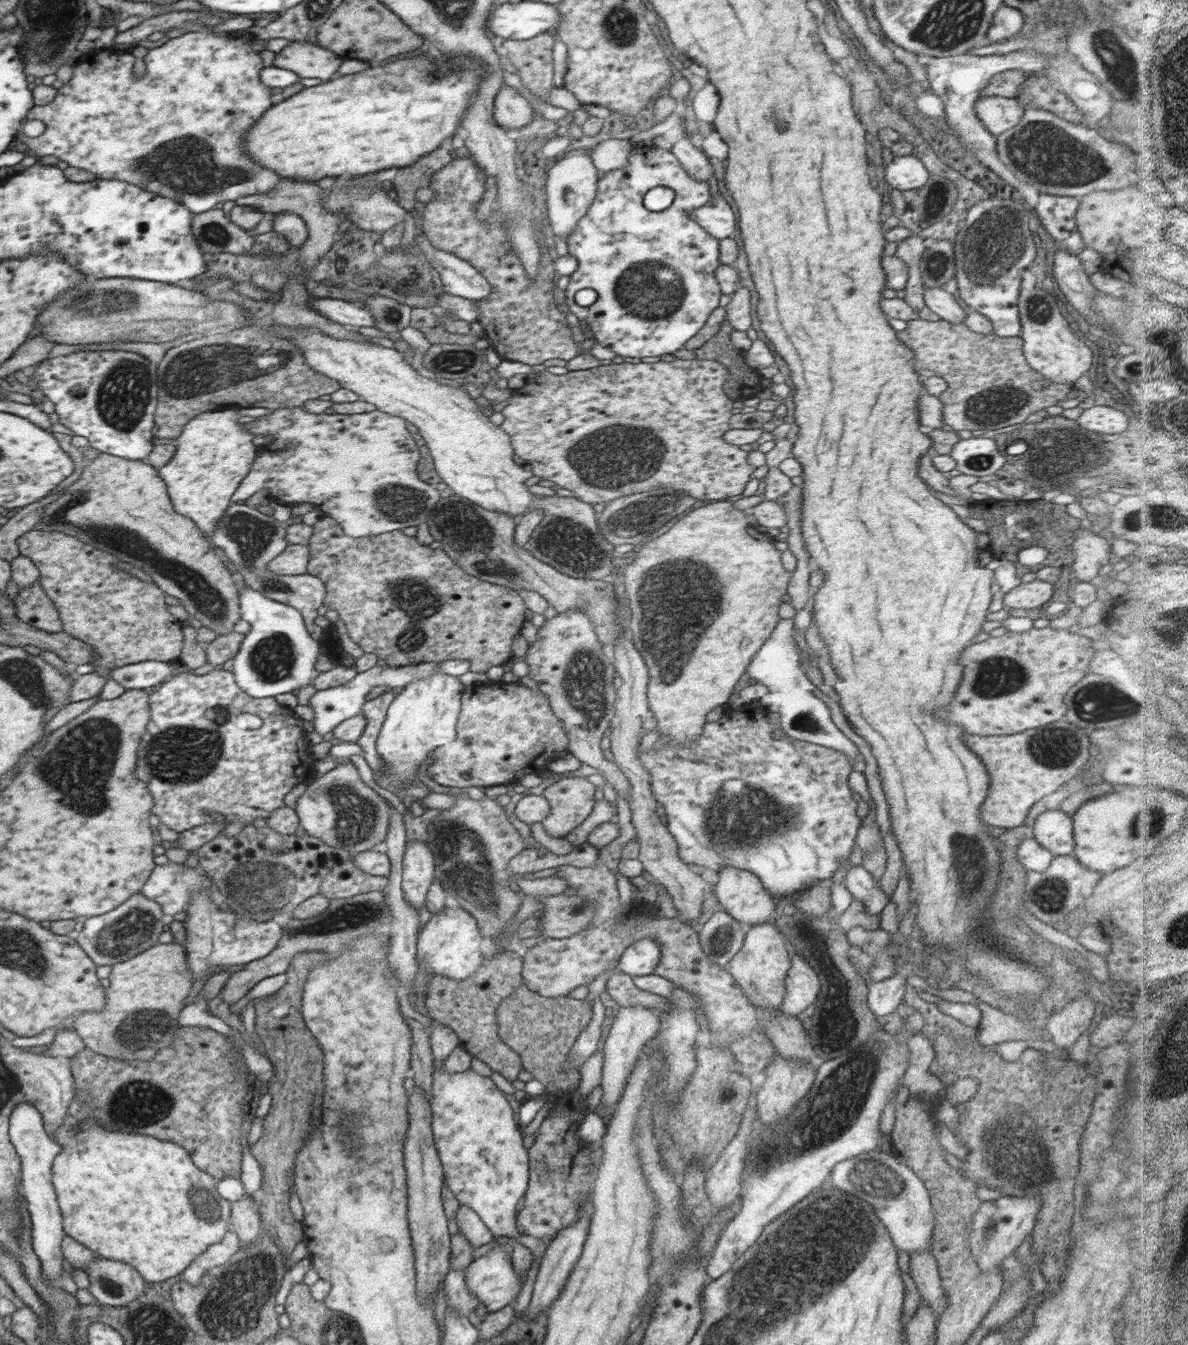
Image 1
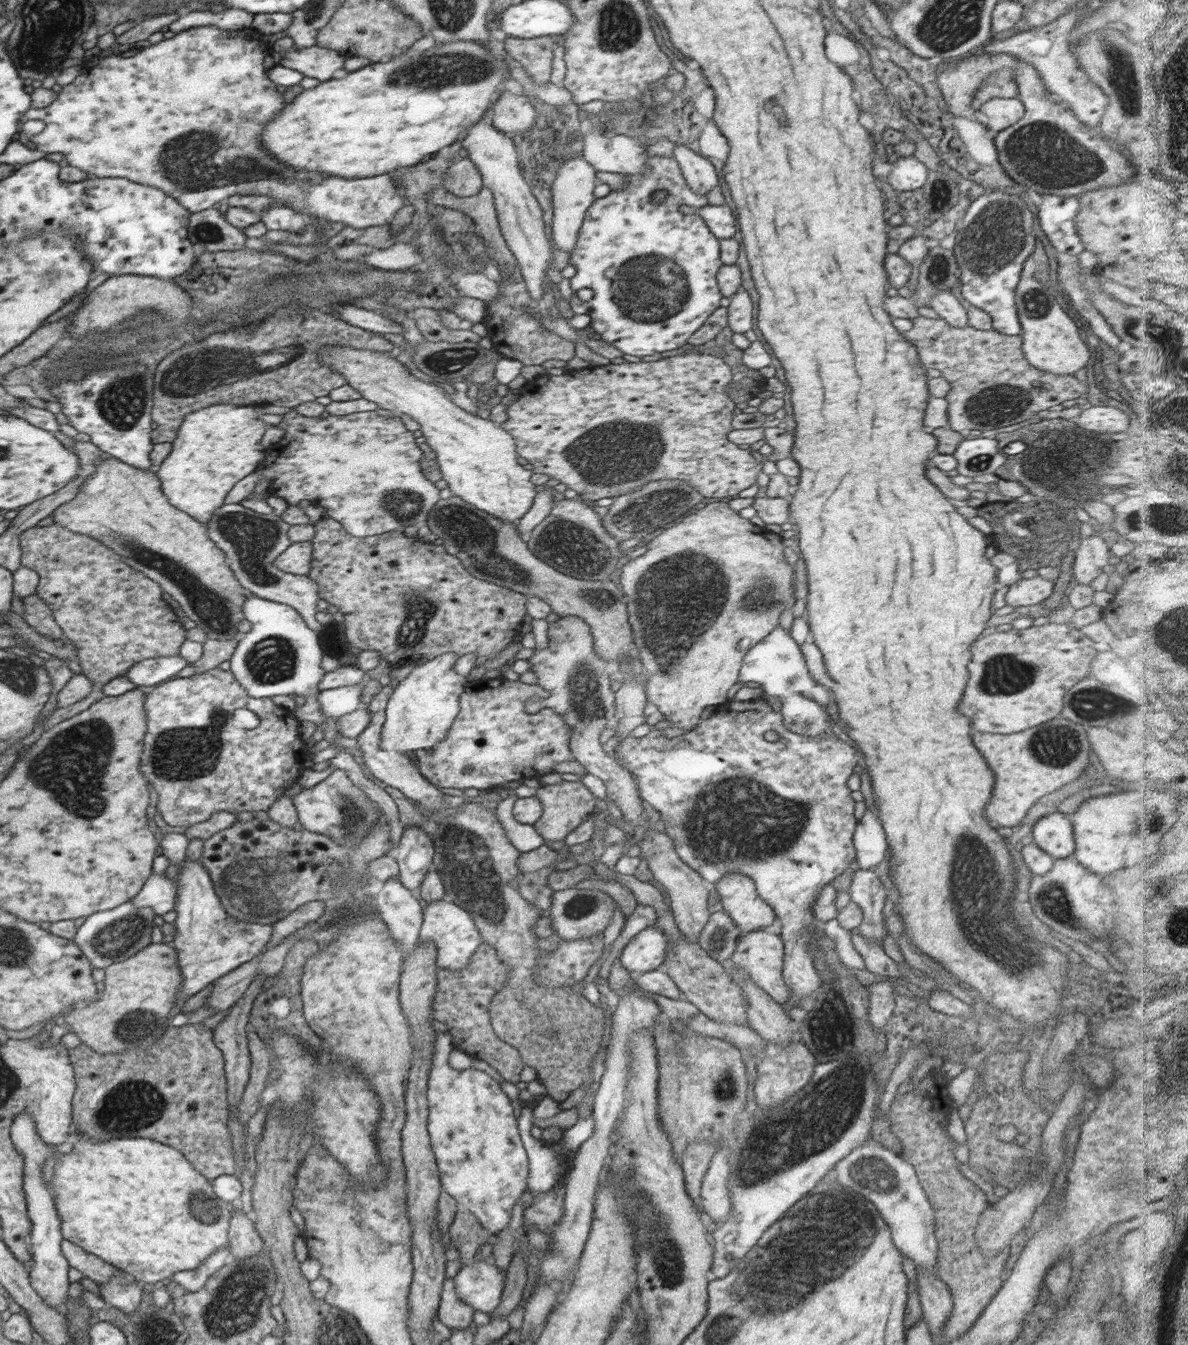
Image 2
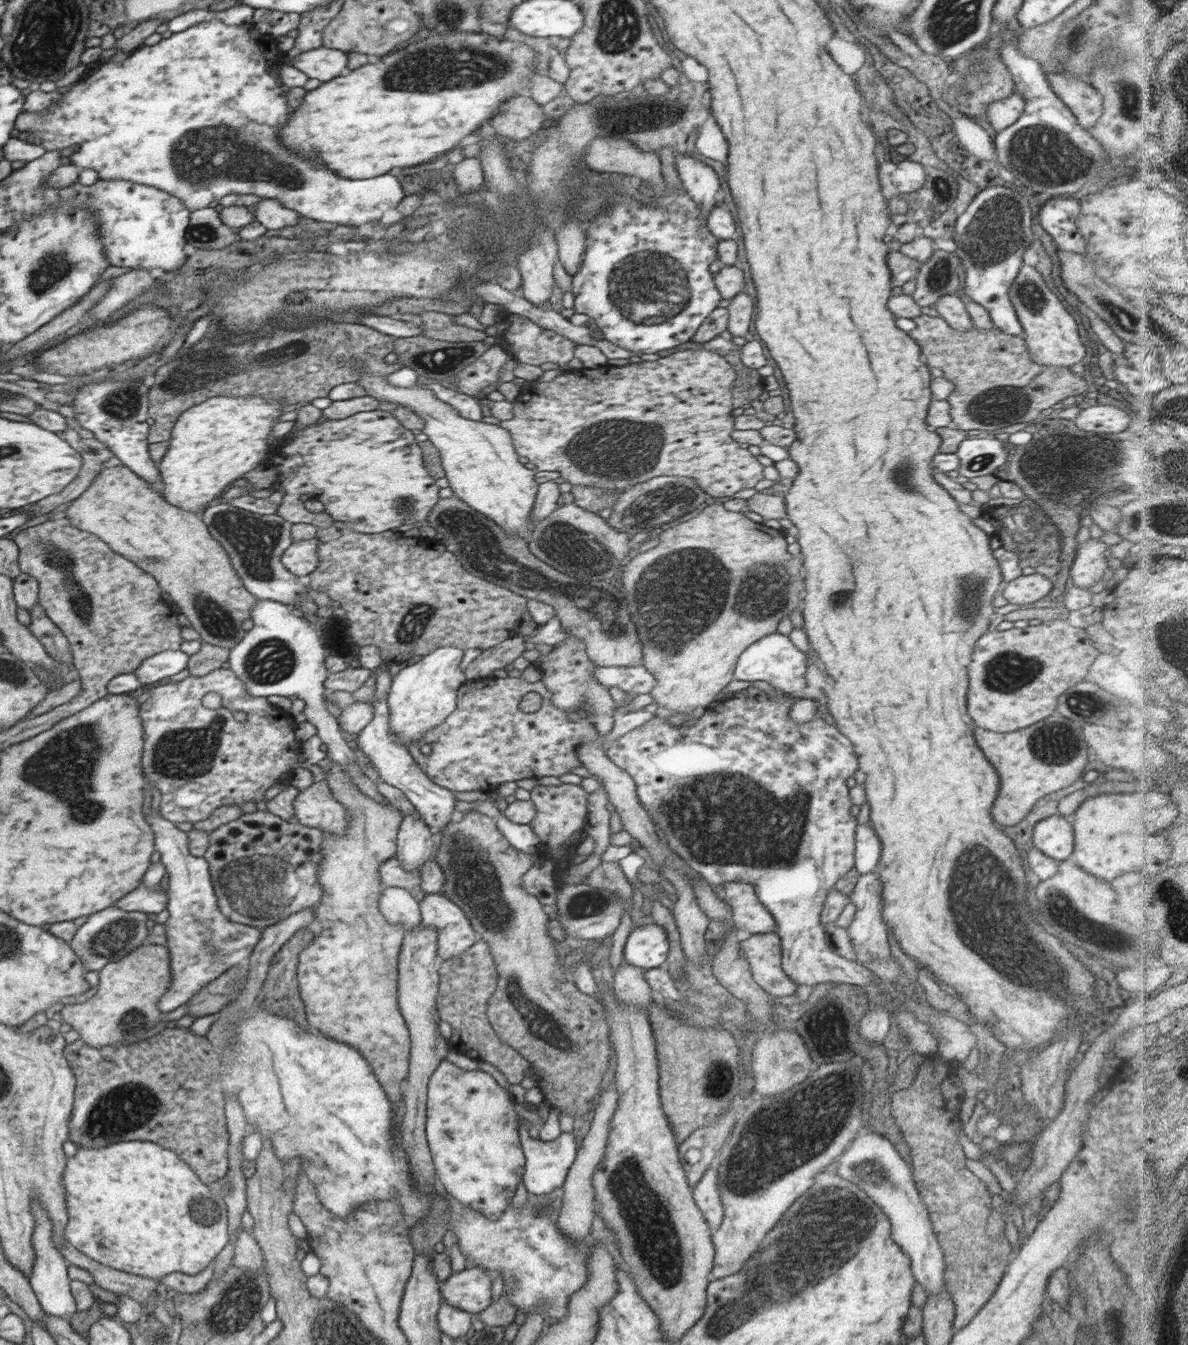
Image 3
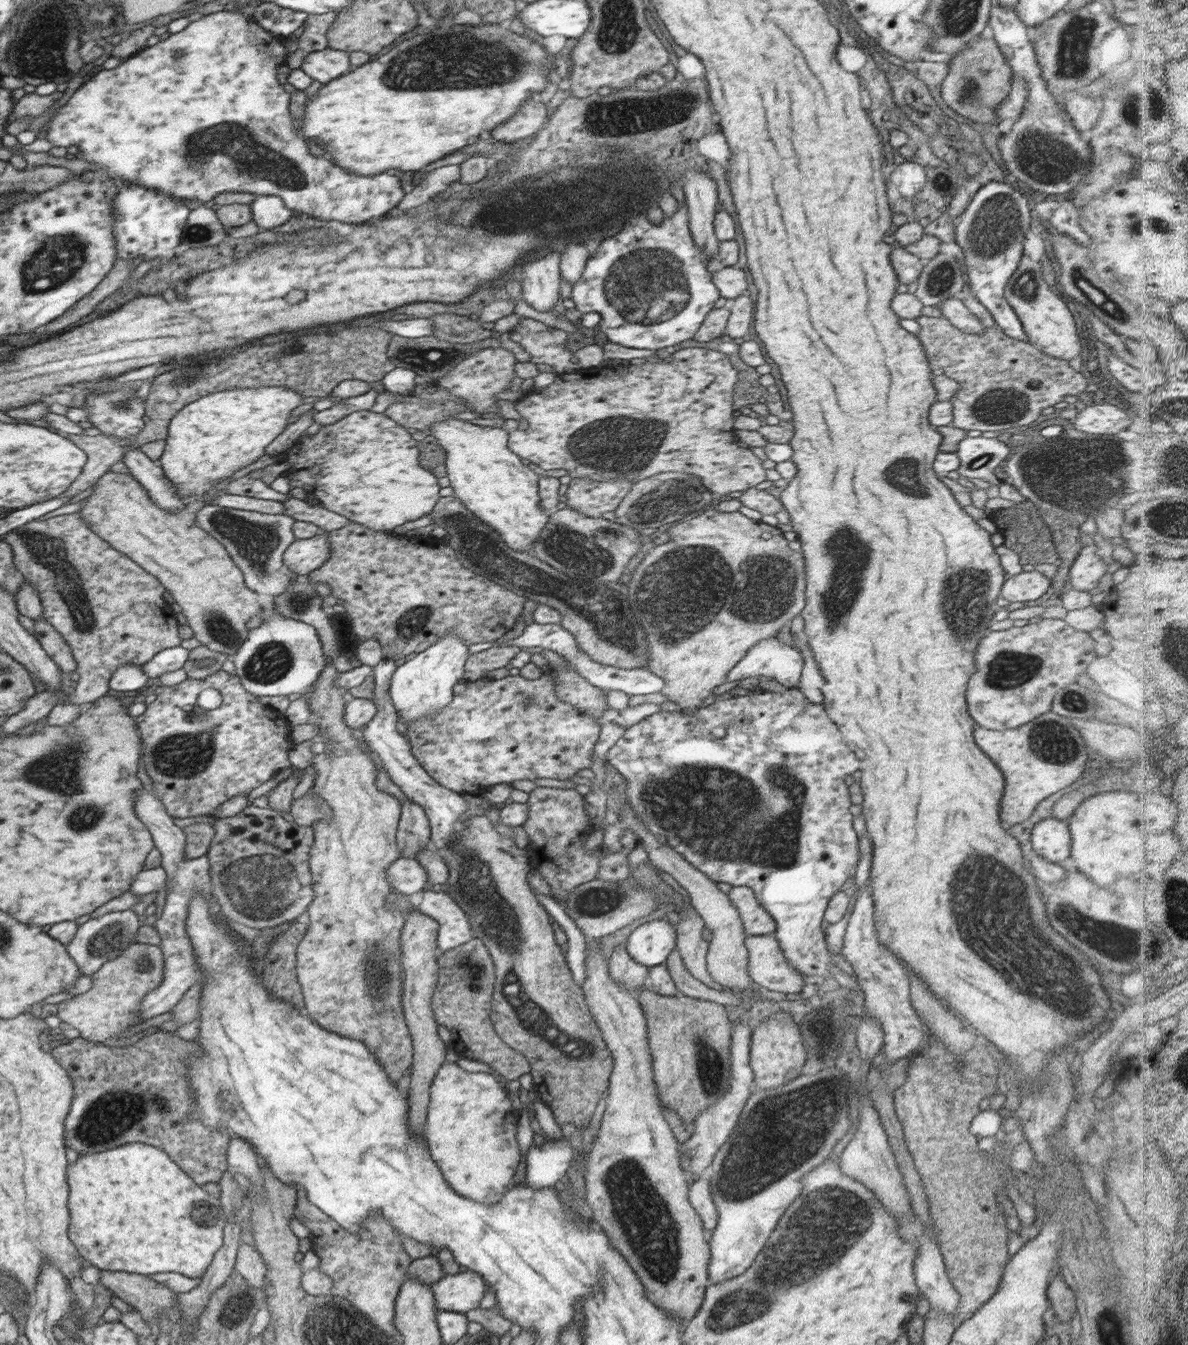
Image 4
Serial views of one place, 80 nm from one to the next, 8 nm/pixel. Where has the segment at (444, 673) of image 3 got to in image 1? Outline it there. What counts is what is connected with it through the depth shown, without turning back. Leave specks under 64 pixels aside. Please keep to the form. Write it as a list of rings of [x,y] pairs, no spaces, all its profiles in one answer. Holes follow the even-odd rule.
[[[435,672],[419,678],[403,688],[388,707],[381,731],[376,739],[377,753],[383,760],[383,771],[375,774],[377,784],[390,792],[402,791],[402,780],[417,780],[419,768],[431,758],[433,750],[451,743],[457,735],[461,698],[466,689],[458,676]]]

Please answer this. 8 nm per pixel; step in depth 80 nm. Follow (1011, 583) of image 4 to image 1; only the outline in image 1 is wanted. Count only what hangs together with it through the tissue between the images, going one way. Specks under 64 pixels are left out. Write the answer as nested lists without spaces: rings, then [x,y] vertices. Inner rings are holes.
[[[1035,580],[1011,589],[1004,596],[1003,604],[1010,610],[1013,608],[1038,609],[1054,595],[1054,584]]]

